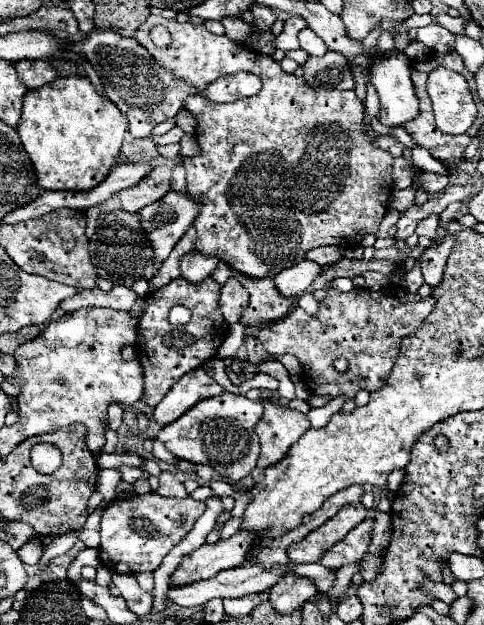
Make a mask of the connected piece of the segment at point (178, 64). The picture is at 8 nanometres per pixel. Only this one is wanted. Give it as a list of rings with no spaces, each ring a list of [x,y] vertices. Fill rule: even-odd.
[[[148,16],[148,20],[134,32],[134,40],[138,44],[142,44],[152,56],[154,60],[168,72],[174,74],[174,78],[178,80],[184,80],[192,86],[210,86],[216,78],[224,76],[224,74],[234,74],[234,72],[240,72],[240,70],[248,70],[256,76],[262,78],[262,92],[258,92],[256,96],[250,96],[250,98],[242,98],[242,100],[236,100],[232,104],[218,104],[218,102],[212,102],[208,100],[206,96],[202,94],[192,94],[184,100],[184,108],[188,112],[194,114],[196,122],[198,122],[198,130],[196,130],[196,140],[198,140],[198,146],[200,146],[200,154],[198,156],[192,156],[192,158],[184,158],[184,166],[186,166],[186,178],[188,178],[188,192],[190,196],[194,198],[196,206],[198,206],[198,216],[194,220],[194,226],[198,230],[198,242],[196,242],[196,248],[198,250],[206,250],[206,254],[222,254],[222,258],[226,258],[226,262],[230,266],[234,266],[236,270],[240,270],[242,274],[250,274],[254,278],[264,278],[264,276],[274,276],[278,274],[278,270],[286,268],[286,266],[294,266],[294,262],[300,262],[304,260],[306,252],[312,250],[312,248],[318,248],[318,246],[340,246],[340,248],[352,248],[352,246],[358,246],[364,238],[364,234],[374,234],[378,232],[378,226],[384,218],[384,214],[388,212],[388,206],[390,206],[390,198],[392,198],[392,164],[394,164],[394,158],[390,152],[386,150],[380,150],[380,148],[374,148],[364,132],[362,132],[362,114],[364,114],[364,104],[362,100],[356,96],[354,90],[318,90],[318,88],[310,88],[304,84],[304,78],[298,78],[294,74],[288,74],[280,68],[280,64],[270,58],[270,56],[264,56],[256,50],[250,50],[246,48],[244,44],[238,44],[226,36],[216,36],[208,30],[204,30],[204,26],[194,26],[194,24],[180,24],[176,20],[166,20],[166,18],[160,18],[160,16]],[[156,24],[162,24],[170,30],[172,34],[172,44],[170,48],[166,50],[158,50],[152,40],[150,40],[150,28],[156,26]]]

